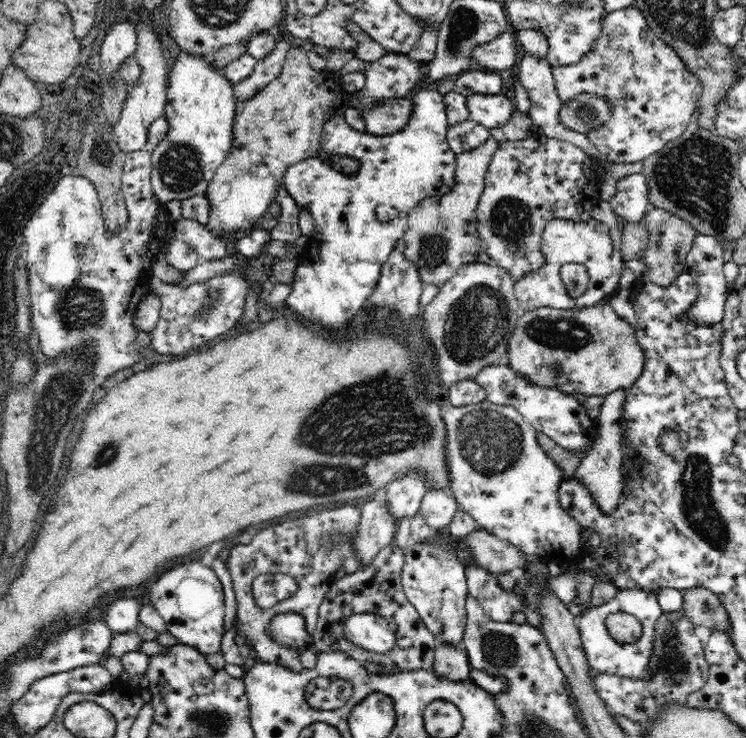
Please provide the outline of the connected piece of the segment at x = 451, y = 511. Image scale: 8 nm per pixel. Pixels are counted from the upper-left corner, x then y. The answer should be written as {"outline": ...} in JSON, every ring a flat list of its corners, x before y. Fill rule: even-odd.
{"outline":[[429,489,422,497,419,512,426,518,426,523,439,532,446,531,451,524,459,504,446,490]]}

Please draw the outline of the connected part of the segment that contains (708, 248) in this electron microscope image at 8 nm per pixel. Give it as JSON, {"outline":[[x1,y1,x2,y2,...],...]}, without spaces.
{"outline":[[698,233,696,239,694,240,693,248,688,252,687,255,687,266,689,267,688,273,694,277,698,288,698,294,700,296,697,298,697,302,694,302,693,307,689,310,688,316,689,321,694,324,702,324,702,326,712,326,712,324,721,323,724,318,725,302,728,293,728,282,723,274,723,267,725,261,723,260,723,248,721,243,718,242,714,237,706,235,704,233]]}

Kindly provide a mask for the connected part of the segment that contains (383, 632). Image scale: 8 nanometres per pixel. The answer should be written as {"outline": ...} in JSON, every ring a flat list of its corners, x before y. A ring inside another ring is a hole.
{"outline":[[375,614,350,616,344,633,354,645,376,653,388,652,395,643,395,629,385,618]]}

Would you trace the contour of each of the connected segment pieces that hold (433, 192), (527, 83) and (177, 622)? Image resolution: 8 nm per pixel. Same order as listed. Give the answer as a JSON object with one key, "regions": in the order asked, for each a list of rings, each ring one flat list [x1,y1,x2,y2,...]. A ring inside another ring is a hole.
{"regions":[[[420,86,411,98,411,106,411,117,407,123,398,131,382,136,350,128,343,115,331,117,324,123,319,138,323,157,308,157,295,162,284,174,284,188,298,203,298,208,305,207,310,211,316,224,296,268,292,292,286,304,312,322,322,322,322,326,334,328,354,322,354,318,369,305,368,300,378,286,384,263,394,251,396,242,404,237,409,212,422,199,446,194,456,185,457,154,447,141,449,126,443,96,438,91,425,90],[328,156,349,156,358,163,358,170,342,173,326,161]],[[527,53,519,62,518,79,520,80,520,83,524,85,524,88,530,97,531,105,528,115,532,119,534,126,540,128,547,137,562,139,566,142,573,143,574,146,583,147,590,155,601,162,601,164,604,164,606,161,610,163,607,154,595,149,594,145,588,140,587,135,570,129,570,127,562,124,562,121,560,121,560,106,562,106,562,102,556,92,555,80,551,74,552,67,553,66,549,63,547,58,544,58,543,60,542,58,537,58,536,56]],[[200,560,178,564,164,572,150,586,150,602,166,620,167,632,179,643,194,647,203,655,221,652,224,634,224,593,216,573]]]}

